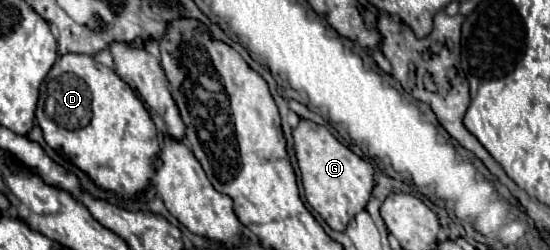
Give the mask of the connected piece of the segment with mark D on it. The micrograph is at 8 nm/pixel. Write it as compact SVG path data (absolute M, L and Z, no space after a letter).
M67 53L55 61L39 87L35 119L45 135L47 145L71 159L71 163L83 169L99 187L117 193L121 187L121 193L125 197L133 197L151 181L151 171L155 169L151 155L159 151L159 131L137 93L123 79L119 79L113 69L97 63L93 55Z

